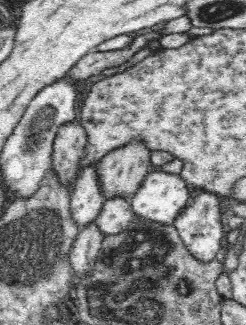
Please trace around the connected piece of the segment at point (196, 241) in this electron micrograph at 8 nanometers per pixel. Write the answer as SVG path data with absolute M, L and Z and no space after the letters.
M202 191L177 213L172 225L193 257L205 262L215 258L225 236L219 195Z

